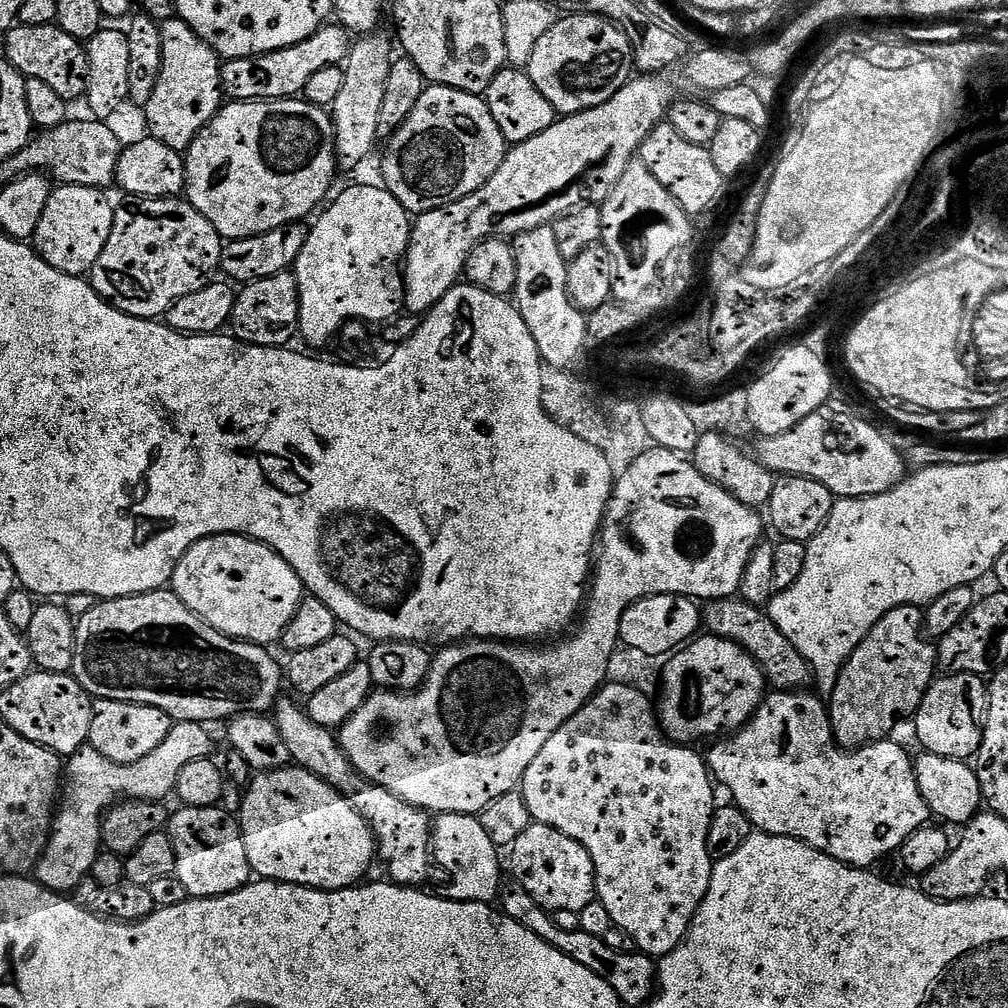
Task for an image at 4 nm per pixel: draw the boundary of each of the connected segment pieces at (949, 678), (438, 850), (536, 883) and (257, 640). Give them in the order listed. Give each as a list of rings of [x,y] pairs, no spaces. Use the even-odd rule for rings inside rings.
[[[944,674],[933,679],[920,709],[914,717],[920,748],[942,758],[971,761],[984,737],[984,719],[988,716],[988,684],[974,674]]]
[[[439,813],[432,820],[432,859],[435,867],[448,875],[448,889],[442,892],[445,900],[469,900],[475,904],[492,904],[501,895],[500,856],[490,834],[476,816]]]
[[[531,823],[510,845],[512,876],[519,887],[534,898],[549,913],[558,910],[580,912],[597,899],[596,871],[590,854],[574,838],[562,834],[545,824]]]
[[[208,536],[199,540],[176,564],[170,581],[171,591],[194,614],[198,614],[214,630],[223,636],[233,636],[236,640],[247,640],[250,644],[272,646],[284,635],[290,618],[304,601],[304,583],[294,574],[294,570],[270,546],[261,540],[251,540],[248,536]]]

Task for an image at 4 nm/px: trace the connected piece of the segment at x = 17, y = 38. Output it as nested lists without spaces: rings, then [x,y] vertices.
[[[17,23],[8,29],[4,40],[3,55],[29,80],[46,82],[63,100],[75,102],[88,91],[88,50],[66,30],[56,24],[26,26]]]

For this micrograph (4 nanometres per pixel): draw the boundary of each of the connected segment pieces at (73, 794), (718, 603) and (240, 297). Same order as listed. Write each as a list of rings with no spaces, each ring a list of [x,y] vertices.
[[[189,720],[173,723],[170,734],[166,734],[166,742],[162,742],[162,746],[155,748],[151,754],[146,754],[146,758],[138,758],[138,762],[129,764],[110,762],[110,758],[102,758],[102,754],[98,754],[98,750],[90,746],[79,748],[74,755],[67,757],[66,771],[62,776],[62,799],[52,822],[52,836],[48,840],[46,850],[40,855],[40,861],[36,863],[35,879],[45,888],[61,894],[71,893],[78,886],[78,882],[89,879],[94,862],[102,851],[100,822],[104,818],[104,813],[113,804],[122,800],[167,801],[167,796],[171,797],[175,793],[178,774],[182,774],[182,769],[190,766],[190,762],[207,760],[213,755],[212,736],[208,730],[205,725],[195,724]]]
[[[739,598],[714,600],[703,605],[702,624],[711,635],[733,640],[738,646],[745,648],[758,662],[758,666],[764,671],[765,681],[773,689],[790,692],[809,687],[810,669],[806,658],[802,658],[802,654],[798,654],[798,650],[786,639],[786,634],[782,634],[782,630],[774,626],[763,607],[747,604]]]
[[[291,271],[245,283],[236,292],[230,332],[243,344],[253,344],[263,348],[282,348],[293,343],[292,336],[294,340],[299,327],[300,295],[298,282]]]

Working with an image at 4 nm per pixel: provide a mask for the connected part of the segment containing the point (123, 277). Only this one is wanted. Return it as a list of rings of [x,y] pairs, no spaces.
[[[143,198],[125,199],[125,204],[115,205],[116,213],[110,230],[110,238],[90,273],[92,289],[103,300],[113,304],[131,316],[143,320],[163,317],[174,306],[178,298],[202,290],[221,271],[220,255],[224,244],[214,226],[194,206],[184,198],[165,198],[145,200]]]

